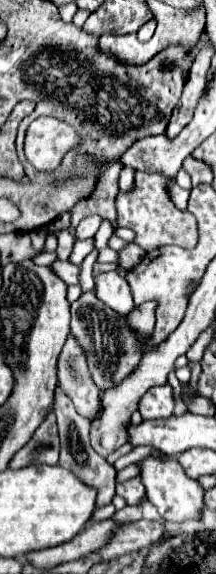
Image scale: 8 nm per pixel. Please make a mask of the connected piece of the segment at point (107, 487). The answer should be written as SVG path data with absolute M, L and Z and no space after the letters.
M58 386L54 392L54 404L52 410L56 414L58 420L58 432L60 432L60 466L70 470L72 474L76 474L80 480L84 480L88 486L98 490L98 498L96 504L104 506L108 502L112 502L114 496L114 486L116 486L116 468L112 464L106 462L106 458L100 458L100 454L96 454L90 446L88 440L88 430L90 430L90 420L84 420L72 406L72 400L66 396L66 392Z

